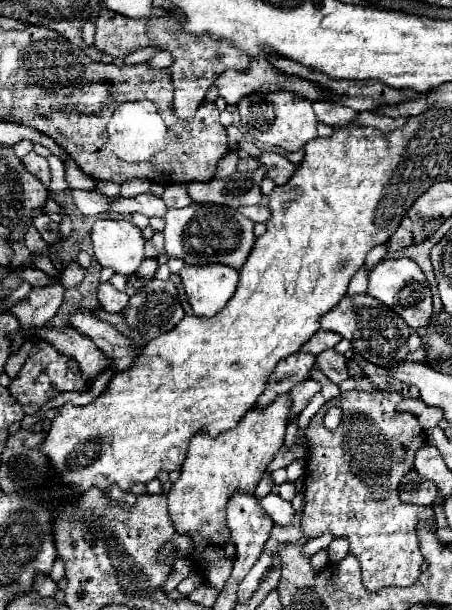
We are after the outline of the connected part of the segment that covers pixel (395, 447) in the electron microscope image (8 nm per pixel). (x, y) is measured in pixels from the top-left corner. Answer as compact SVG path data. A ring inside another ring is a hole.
M347 391L333 401L327 401L315 413L307 429L313 451L305 467L305 509L301 519L303 533L309 539L319 537L323 533L347 537L349 553L355 555L361 563L363 587L373 593L385 587L409 587L417 581L423 557L419 551L415 525L423 519L435 517L431 507L405 505L403 501L399 501L397 495L401 477L409 469L413 469L413 455L425 443L425 431L421 429L417 419L411 413L397 409L401 399L403 397L399 391ZM329 407L343 409L343 419L335 431L327 431L325 427L321 427L323 415Z

